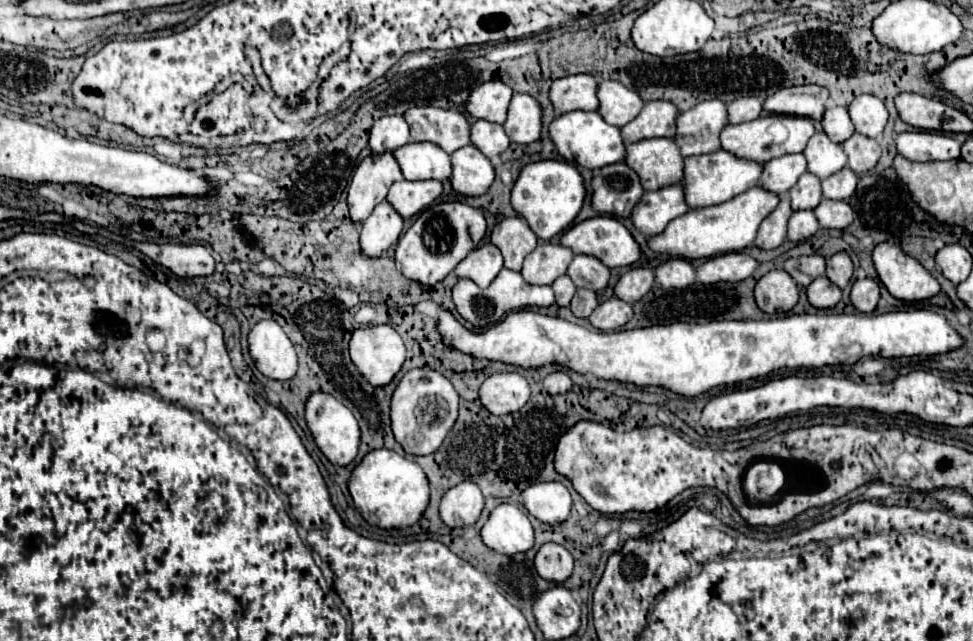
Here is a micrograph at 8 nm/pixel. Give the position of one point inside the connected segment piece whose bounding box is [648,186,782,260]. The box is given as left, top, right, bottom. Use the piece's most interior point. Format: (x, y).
(728, 227)

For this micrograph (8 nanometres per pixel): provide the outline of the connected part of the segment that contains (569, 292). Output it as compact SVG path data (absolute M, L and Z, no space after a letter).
M560 276L560 278L552 284L552 288L554 288L554 294L556 294L556 304L558 304L558 306L570 306L572 296L576 294L576 286L574 286L574 282L570 280L570 276Z

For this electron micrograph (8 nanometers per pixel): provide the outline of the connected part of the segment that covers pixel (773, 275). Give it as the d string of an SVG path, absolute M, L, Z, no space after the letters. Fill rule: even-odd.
M770 270L764 274L754 290L756 304L766 314L788 312L798 302L798 284L786 270Z

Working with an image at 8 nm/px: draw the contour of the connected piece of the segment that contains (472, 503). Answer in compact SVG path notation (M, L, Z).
M474 482L456 484L442 496L440 518L446 526L458 528L474 524L484 508L484 498Z

